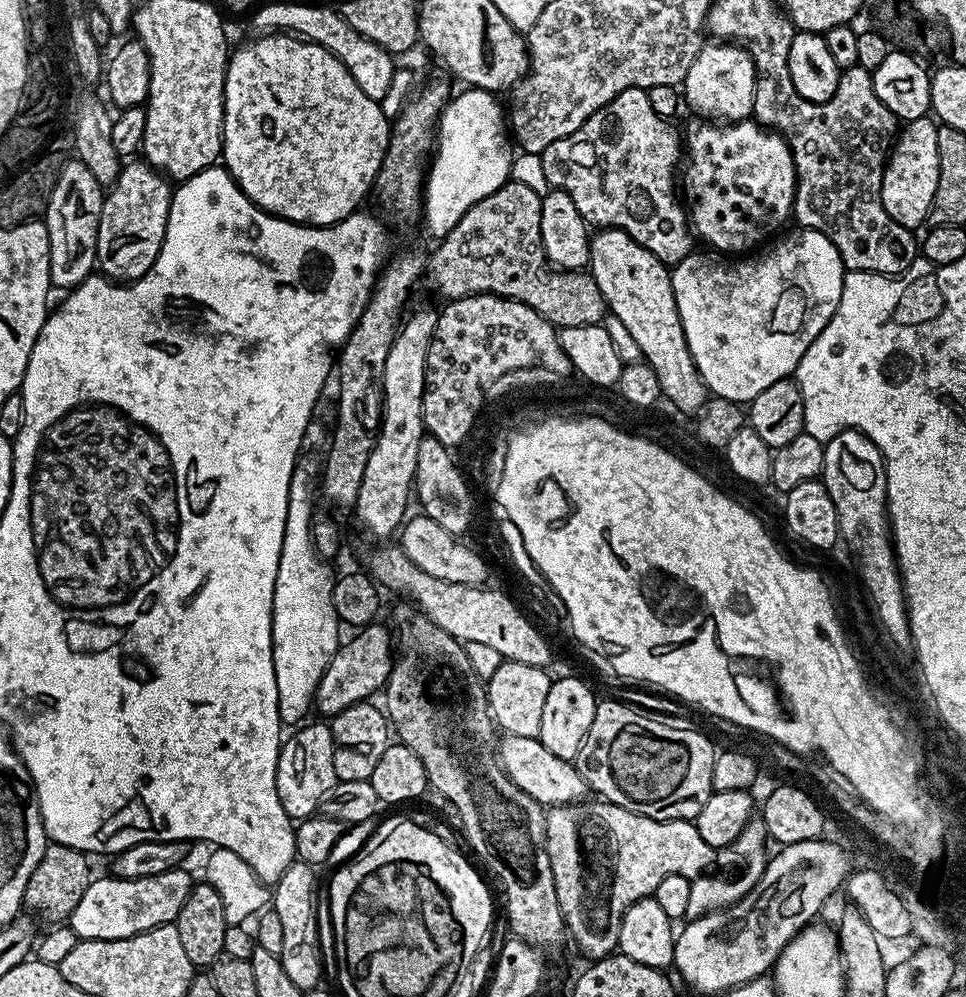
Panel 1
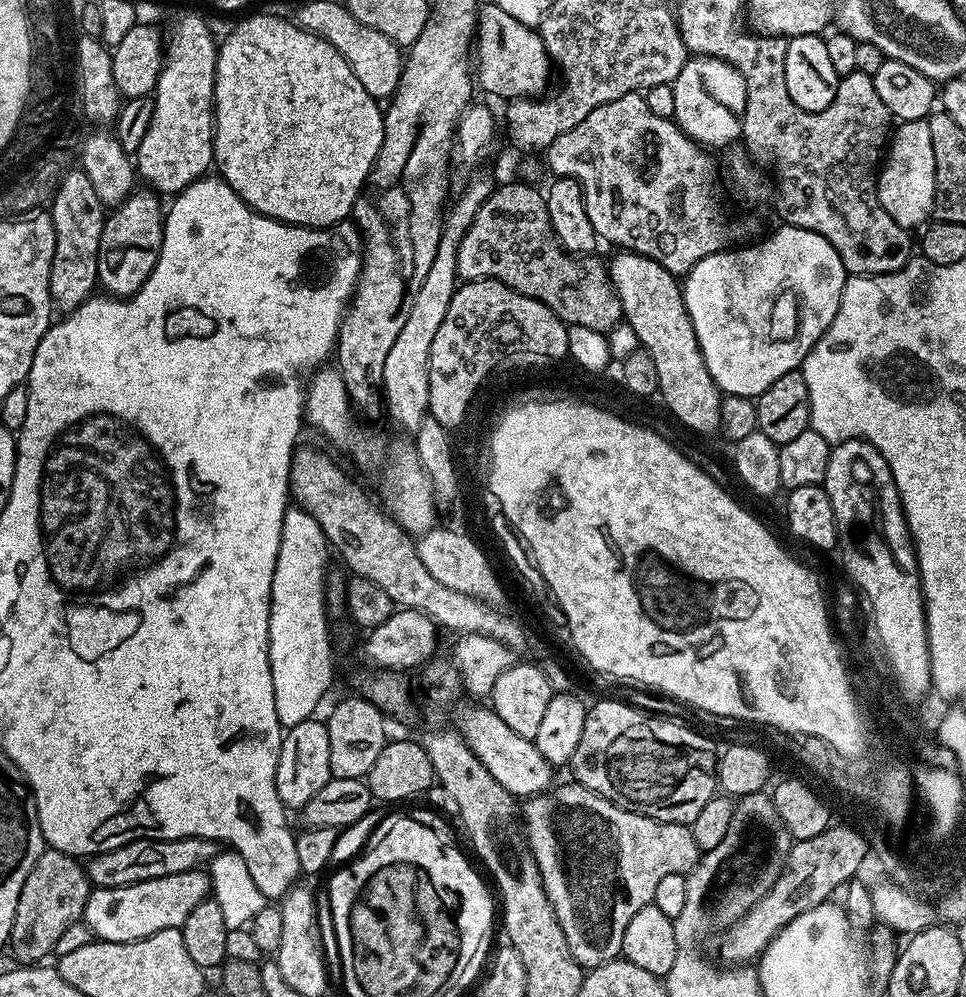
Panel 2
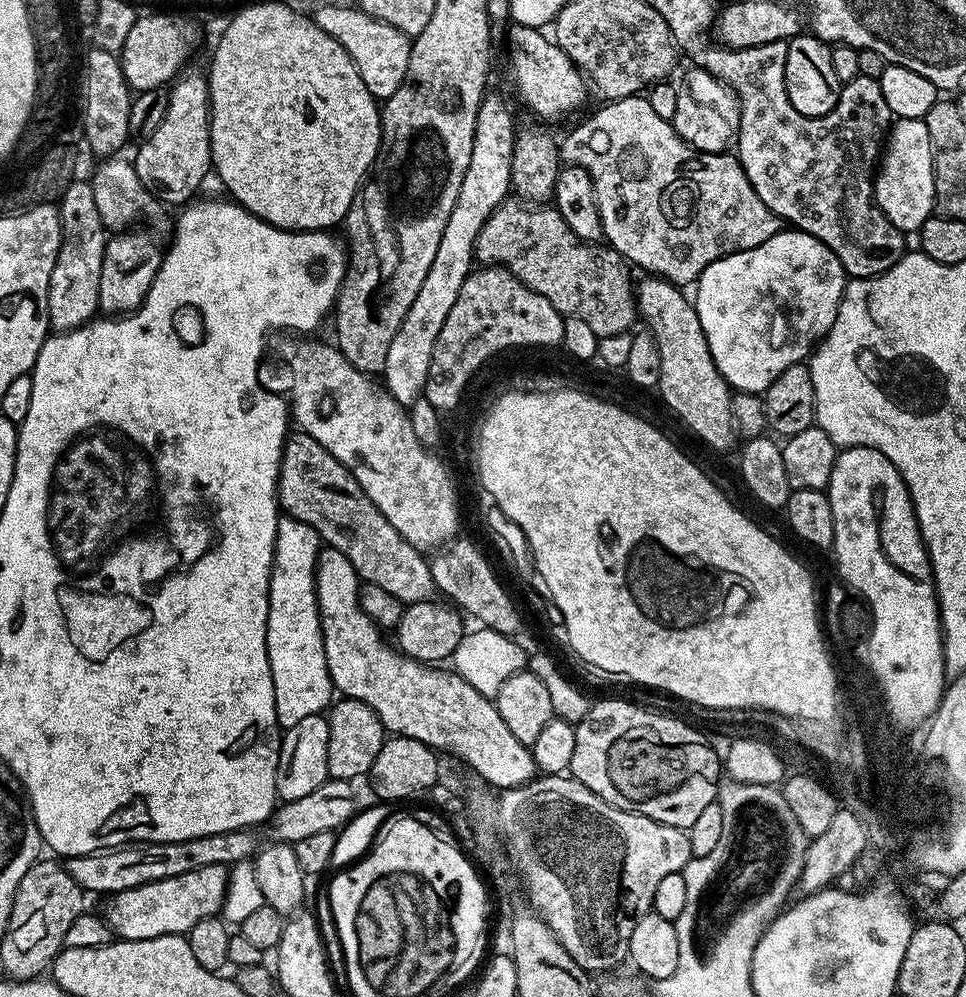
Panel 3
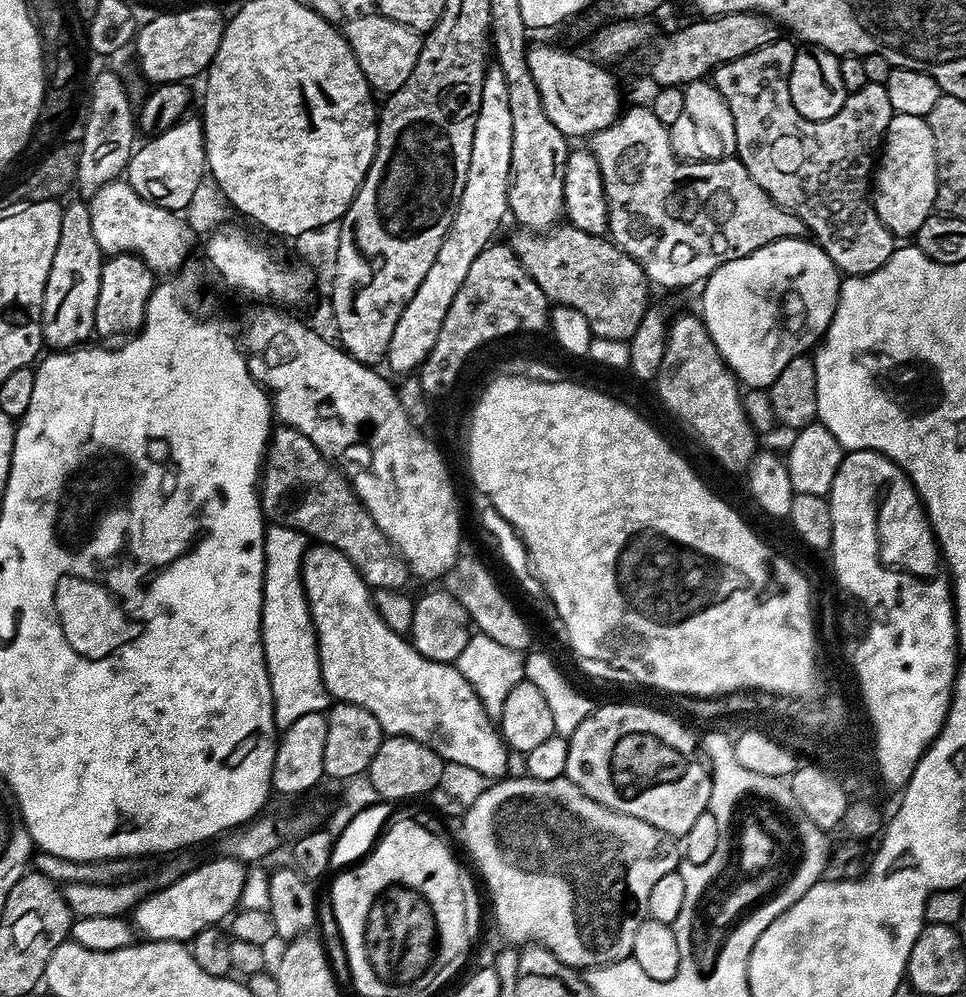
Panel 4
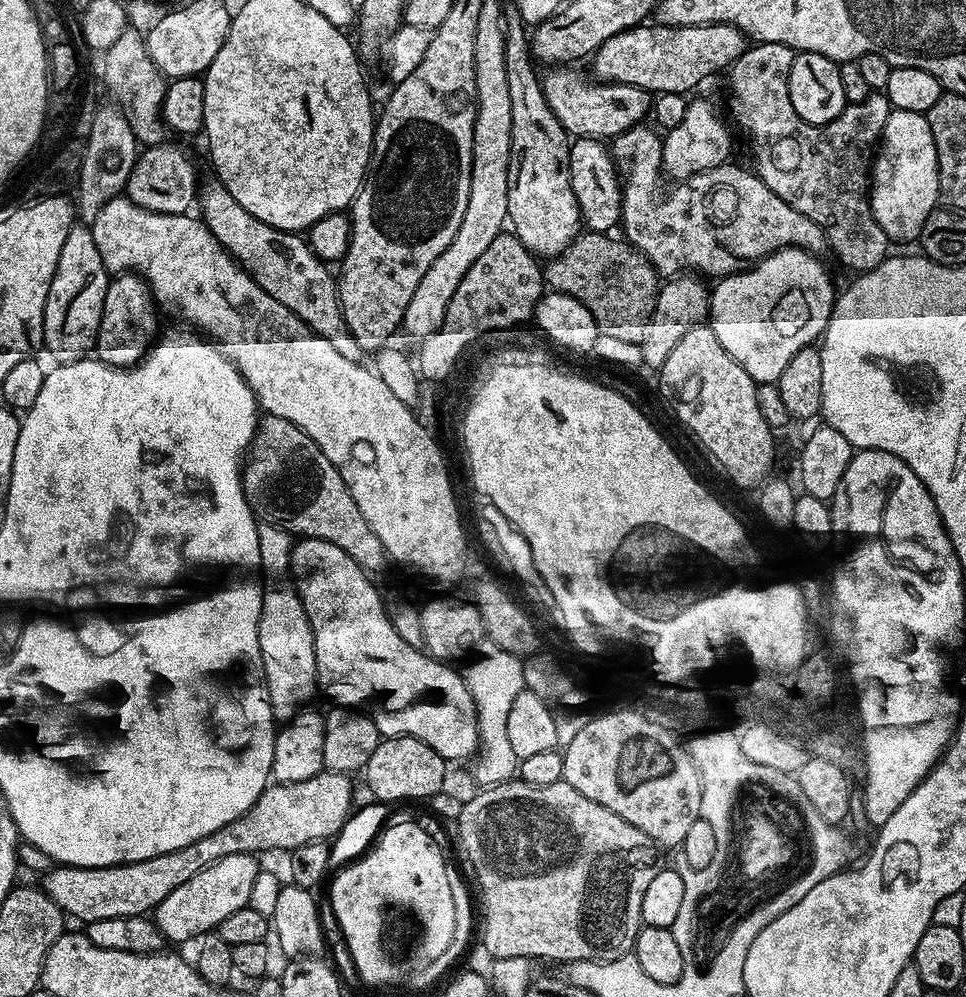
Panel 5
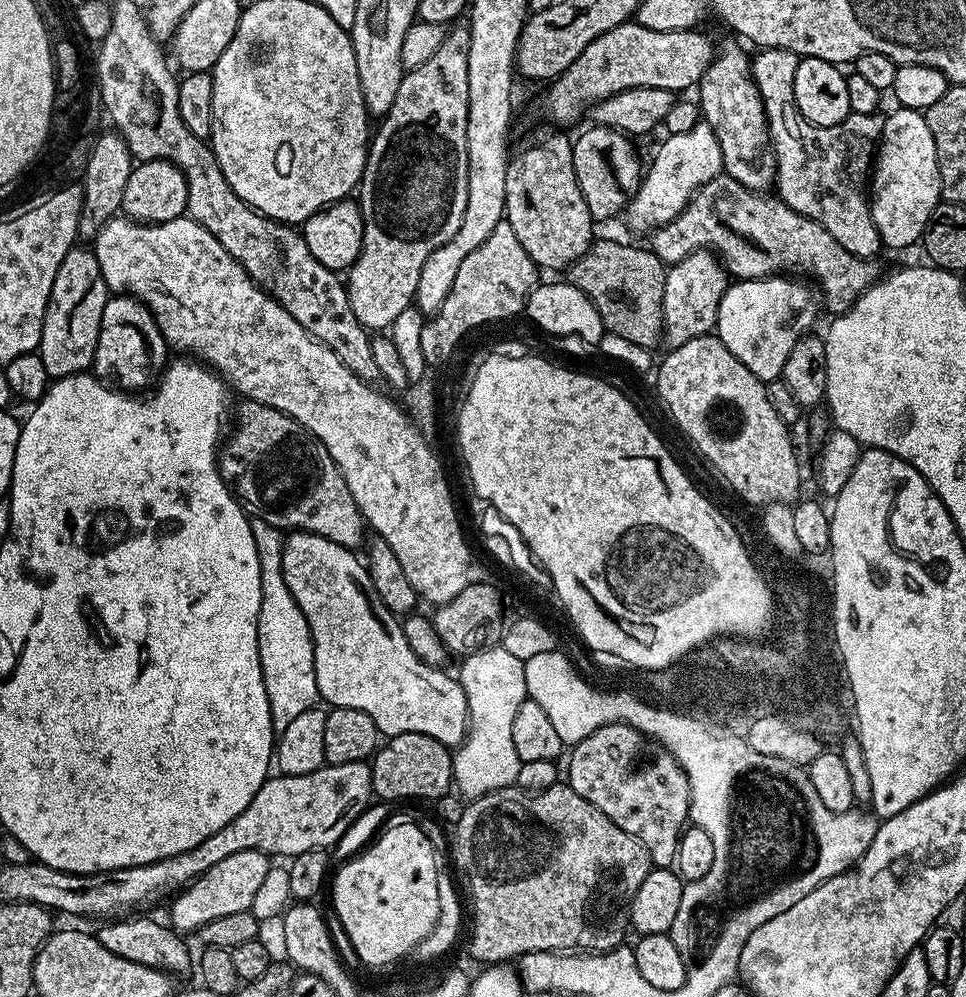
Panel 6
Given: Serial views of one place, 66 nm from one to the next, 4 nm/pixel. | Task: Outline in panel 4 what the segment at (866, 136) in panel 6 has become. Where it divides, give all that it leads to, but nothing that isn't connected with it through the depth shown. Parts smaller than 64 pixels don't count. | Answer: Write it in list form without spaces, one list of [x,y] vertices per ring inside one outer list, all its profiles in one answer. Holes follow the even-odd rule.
[[[778,38],[734,62],[719,64],[710,73],[710,83],[722,94],[734,118],[736,156],[746,166],[750,178],[790,214],[803,222],[816,243],[830,254],[832,267],[839,268],[844,276],[865,276],[882,266],[898,247],[897,237],[878,218],[872,205],[870,181],[874,176],[874,161],[884,142],[884,131],[894,115],[890,98],[883,84],[863,84],[857,92],[844,97],[842,110],[834,118],[807,120],[794,110],[788,89],[788,70],[794,55],[793,41]]]

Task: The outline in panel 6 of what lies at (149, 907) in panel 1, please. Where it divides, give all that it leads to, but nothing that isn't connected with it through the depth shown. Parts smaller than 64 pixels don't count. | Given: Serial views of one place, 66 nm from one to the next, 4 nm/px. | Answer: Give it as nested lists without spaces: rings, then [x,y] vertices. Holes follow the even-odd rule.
[[[238,850],[238,854],[230,854],[230,858],[222,858],[218,866],[210,866],[210,870],[193,880],[171,901],[171,927],[181,934],[195,933],[206,926],[206,922],[214,922],[214,918],[226,918],[226,914],[249,911],[255,894],[261,889],[262,882],[273,865],[268,853],[258,850]]]

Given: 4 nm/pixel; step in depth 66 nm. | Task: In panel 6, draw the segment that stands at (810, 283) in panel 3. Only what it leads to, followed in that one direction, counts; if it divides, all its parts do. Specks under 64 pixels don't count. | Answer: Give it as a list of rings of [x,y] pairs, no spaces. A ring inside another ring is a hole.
[[[773,274],[763,276],[757,280],[736,280],[729,283],[727,290],[722,294],[722,302],[718,306],[718,318],[716,319],[715,335],[720,341],[756,375],[759,380],[771,382],[781,379],[786,358],[790,358],[790,350],[794,350],[794,342],[798,342],[801,336],[812,324],[816,316],[815,304],[818,304],[813,289],[803,284],[800,280],[791,280],[788,274]]]

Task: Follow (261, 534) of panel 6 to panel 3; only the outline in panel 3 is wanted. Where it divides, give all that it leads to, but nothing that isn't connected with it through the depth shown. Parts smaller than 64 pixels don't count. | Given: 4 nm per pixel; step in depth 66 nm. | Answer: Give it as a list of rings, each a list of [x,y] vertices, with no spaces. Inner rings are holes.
[[[280,516],[268,591],[266,650],[274,682],[276,721],[284,730],[302,722],[302,718],[321,715],[334,700],[316,601],[316,563],[321,547],[322,541],[314,526],[298,522],[293,516]]]

